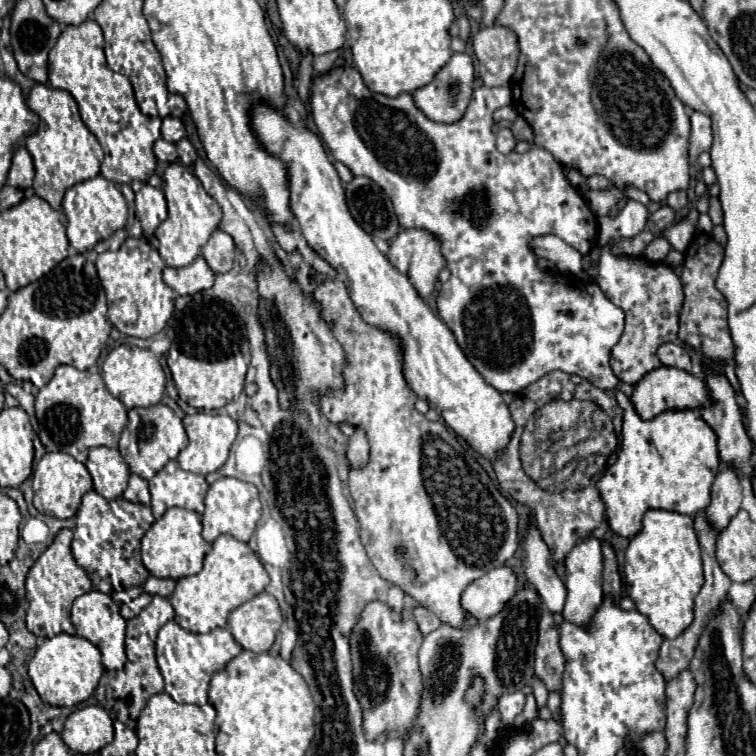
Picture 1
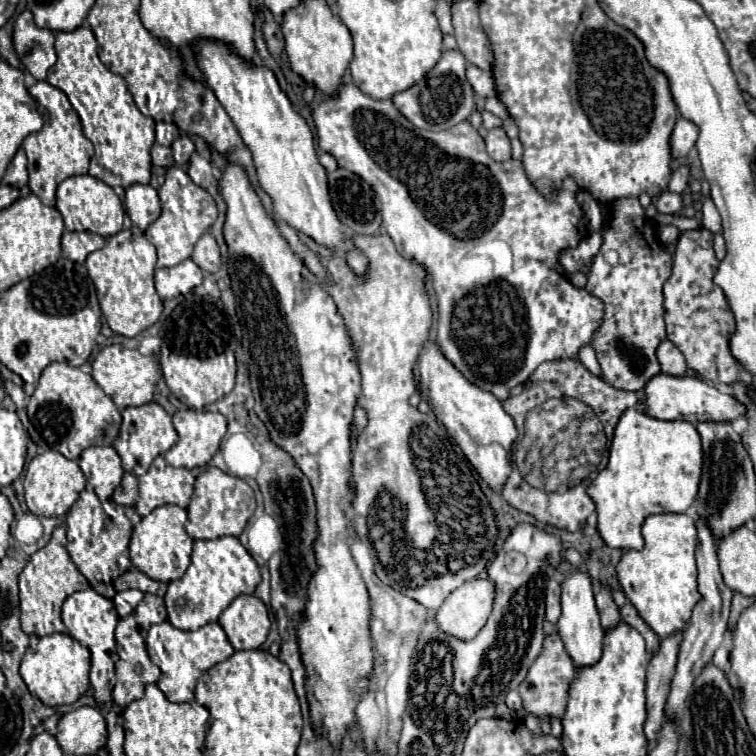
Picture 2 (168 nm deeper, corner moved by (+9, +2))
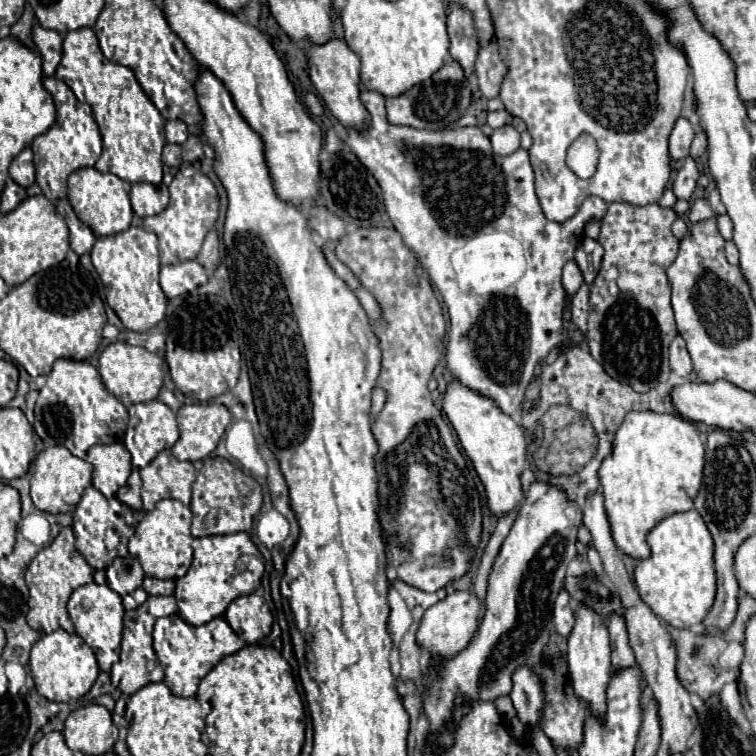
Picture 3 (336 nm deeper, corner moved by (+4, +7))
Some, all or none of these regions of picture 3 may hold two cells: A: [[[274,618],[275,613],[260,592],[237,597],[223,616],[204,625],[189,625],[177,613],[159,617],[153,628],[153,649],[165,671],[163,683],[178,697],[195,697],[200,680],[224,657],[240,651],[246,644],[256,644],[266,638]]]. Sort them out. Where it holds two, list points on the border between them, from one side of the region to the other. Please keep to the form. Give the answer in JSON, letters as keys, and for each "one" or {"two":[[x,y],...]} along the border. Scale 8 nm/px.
{"A":{"two":[[223,616],[227,624],[246,643]]}}

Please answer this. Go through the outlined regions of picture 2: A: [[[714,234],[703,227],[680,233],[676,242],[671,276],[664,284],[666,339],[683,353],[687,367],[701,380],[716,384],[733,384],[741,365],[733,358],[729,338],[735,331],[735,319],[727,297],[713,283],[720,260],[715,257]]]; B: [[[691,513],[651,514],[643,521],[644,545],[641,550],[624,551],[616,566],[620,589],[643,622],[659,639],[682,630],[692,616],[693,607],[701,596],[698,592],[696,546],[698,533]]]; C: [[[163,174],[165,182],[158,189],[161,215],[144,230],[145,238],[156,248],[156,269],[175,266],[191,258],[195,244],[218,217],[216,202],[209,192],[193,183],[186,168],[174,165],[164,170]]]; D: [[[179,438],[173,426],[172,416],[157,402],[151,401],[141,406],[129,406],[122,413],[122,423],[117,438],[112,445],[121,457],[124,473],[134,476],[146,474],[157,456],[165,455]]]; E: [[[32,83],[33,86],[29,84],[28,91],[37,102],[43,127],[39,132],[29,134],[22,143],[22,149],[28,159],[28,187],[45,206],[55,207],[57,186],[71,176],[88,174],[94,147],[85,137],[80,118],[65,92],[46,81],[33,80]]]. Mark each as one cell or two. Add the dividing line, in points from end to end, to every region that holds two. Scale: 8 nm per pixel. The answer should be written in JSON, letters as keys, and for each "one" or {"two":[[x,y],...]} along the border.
{"A":"one","B":"one","C":"one","D":"one","E":"one"}

